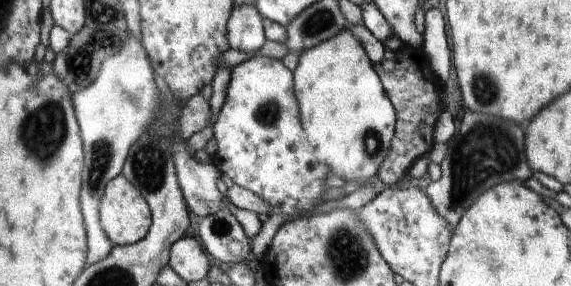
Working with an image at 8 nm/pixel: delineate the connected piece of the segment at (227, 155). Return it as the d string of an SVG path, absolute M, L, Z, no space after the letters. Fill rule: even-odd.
M254 55L244 60L231 69L226 99L213 131L218 147L212 159L213 165L236 185L260 196L269 205L270 217L304 214L324 203L321 195L329 188L324 181L332 175L331 167L322 162L308 145L293 83L293 72L279 59Z

